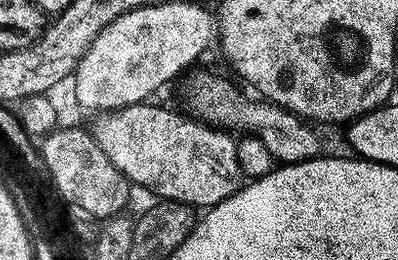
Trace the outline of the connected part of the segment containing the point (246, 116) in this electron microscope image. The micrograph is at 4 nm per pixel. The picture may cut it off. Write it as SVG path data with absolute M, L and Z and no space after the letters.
M200 72L195 76L194 82L190 83L186 90L186 102L190 106L191 111L189 110L189 113L203 123L208 123L212 127L219 127L224 130L232 130L232 127L237 126L240 132L256 134L265 143L266 148L270 150L273 159L279 163L296 164L298 161L315 159L321 153L320 140L311 129L313 127L307 121L301 120L299 116L294 115L292 112L272 105L267 101L260 100L258 103L250 100L230 81L220 76L214 76L210 72Z

